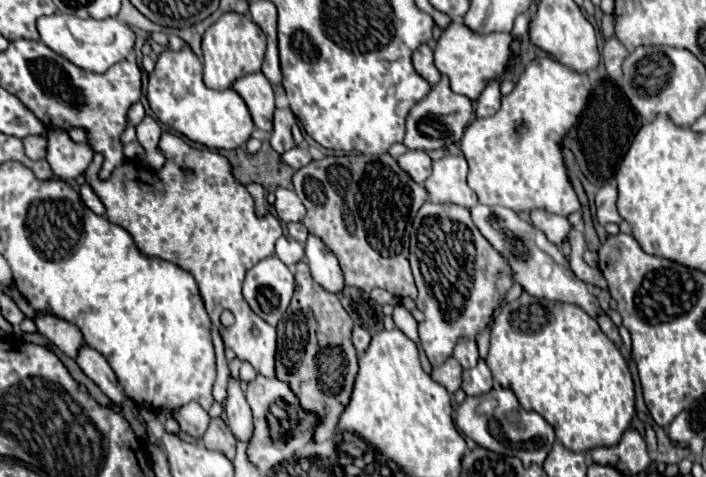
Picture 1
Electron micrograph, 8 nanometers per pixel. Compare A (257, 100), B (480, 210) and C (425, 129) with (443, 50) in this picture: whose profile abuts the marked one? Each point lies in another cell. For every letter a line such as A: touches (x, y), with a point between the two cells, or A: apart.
A: apart
B: apart
C: touches (455, 91)

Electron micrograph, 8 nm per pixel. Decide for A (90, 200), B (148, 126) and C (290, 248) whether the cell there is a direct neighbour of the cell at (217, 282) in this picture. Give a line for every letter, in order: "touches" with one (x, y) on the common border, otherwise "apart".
A: touches (98, 196)
B: touches (158, 143)
C: touches (276, 241)

